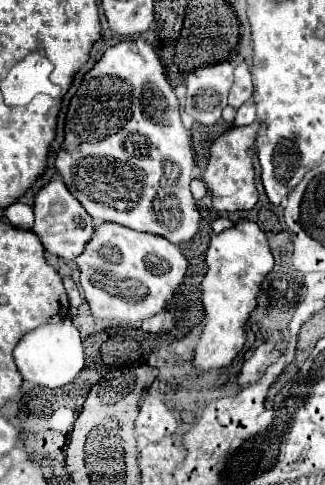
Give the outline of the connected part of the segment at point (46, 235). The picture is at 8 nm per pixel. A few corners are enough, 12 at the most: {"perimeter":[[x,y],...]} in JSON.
{"perimeter":[[62,180],[34,196],[34,232],[76,258],[94,224]]}

